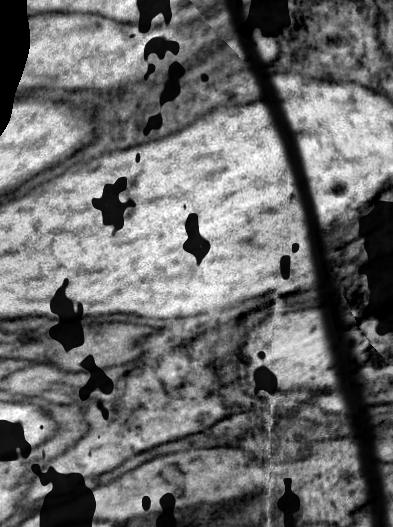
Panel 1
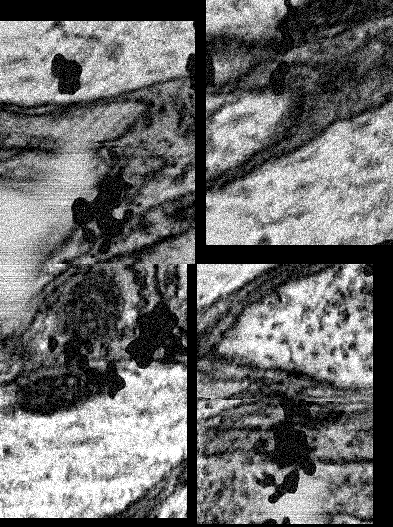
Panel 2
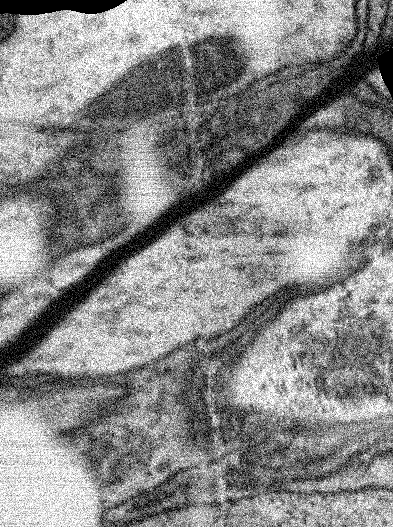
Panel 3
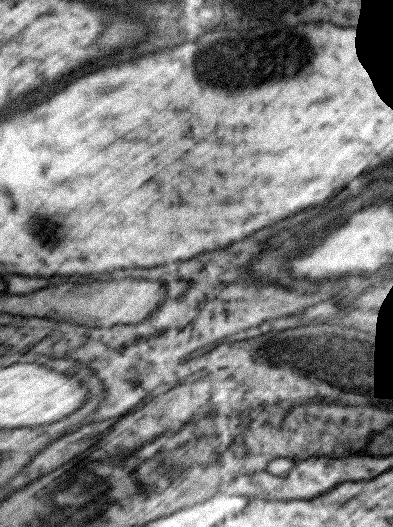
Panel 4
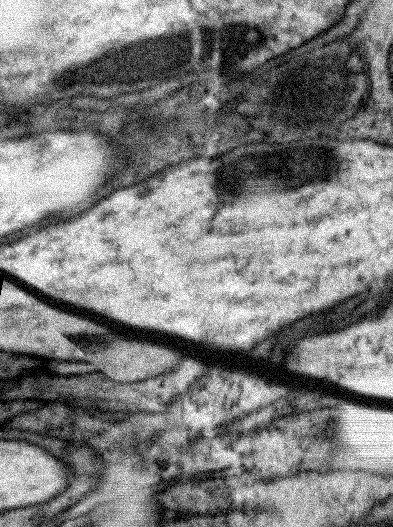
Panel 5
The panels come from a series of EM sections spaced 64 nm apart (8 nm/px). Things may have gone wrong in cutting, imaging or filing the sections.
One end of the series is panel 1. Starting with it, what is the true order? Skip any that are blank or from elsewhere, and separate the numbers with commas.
1, 3, 2, 5, 4

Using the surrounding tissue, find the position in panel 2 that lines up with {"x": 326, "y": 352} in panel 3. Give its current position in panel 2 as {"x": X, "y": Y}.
{"x": 308, "y": 328}

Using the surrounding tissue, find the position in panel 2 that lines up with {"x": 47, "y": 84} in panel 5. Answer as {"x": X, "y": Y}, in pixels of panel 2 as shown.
{"x": 241, "y": 40}

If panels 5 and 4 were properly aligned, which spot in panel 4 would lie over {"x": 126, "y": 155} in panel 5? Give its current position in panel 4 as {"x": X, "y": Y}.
{"x": 112, "y": 30}

